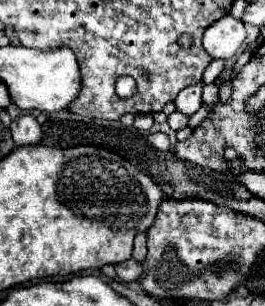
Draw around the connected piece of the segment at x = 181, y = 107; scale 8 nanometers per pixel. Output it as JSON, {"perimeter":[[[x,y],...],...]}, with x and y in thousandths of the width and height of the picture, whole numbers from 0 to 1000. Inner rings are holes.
{"perimeter":[[[747,268],[732,281],[702,281],[657,327],[664,359],[725,379],[762,346],[762,288],[770,288],[770,268]]]}

